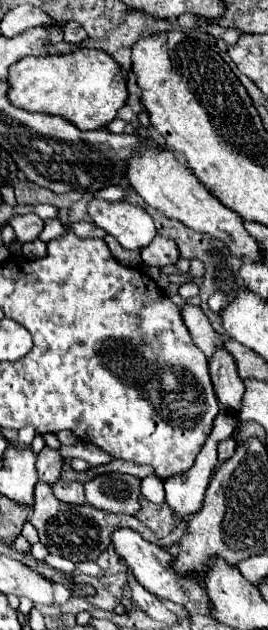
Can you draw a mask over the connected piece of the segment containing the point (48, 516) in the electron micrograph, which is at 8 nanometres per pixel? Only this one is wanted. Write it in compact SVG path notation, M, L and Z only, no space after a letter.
M38 482L36 492L34 492L30 524L38 530L40 542L48 548L48 552L58 554L58 556L68 558L74 564L78 564L78 562L86 562L86 560L96 560L104 550L108 550L110 532L114 530L112 526L120 526L120 524L128 526L128 520L110 520L108 512L102 512L90 504L84 504L84 506L64 504L52 494L50 484Z

